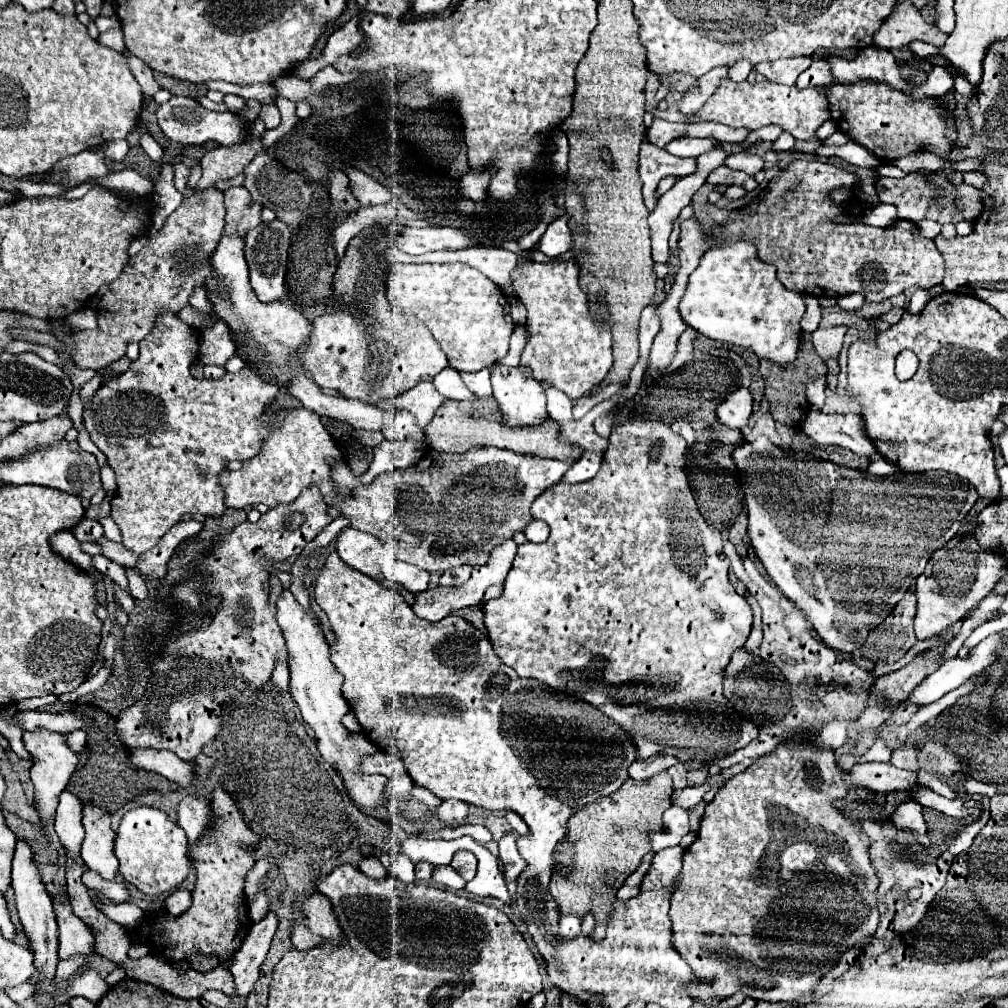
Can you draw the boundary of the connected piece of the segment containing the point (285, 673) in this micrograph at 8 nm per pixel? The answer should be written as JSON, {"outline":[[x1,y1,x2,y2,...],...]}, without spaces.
{"outline":[[277,662,272,674,272,681,277,689,288,689,290,672,286,662]]}

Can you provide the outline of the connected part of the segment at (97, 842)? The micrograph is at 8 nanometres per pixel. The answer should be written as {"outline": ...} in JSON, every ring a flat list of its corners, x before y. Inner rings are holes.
{"outline":[[82,804,82,826,84,826,84,842,82,842,82,860,86,866,94,872,98,872,104,880,112,880,118,872,118,858,114,856,114,840,116,832,112,830,112,816,108,810,94,806,94,804]]}

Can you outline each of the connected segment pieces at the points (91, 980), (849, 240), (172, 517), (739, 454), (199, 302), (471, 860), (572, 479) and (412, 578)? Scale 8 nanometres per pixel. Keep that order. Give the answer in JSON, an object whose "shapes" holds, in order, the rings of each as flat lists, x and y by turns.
{"shapes":[[[88,968,88,970,84,970,80,976,76,976,74,986,70,984,70,986,66,988,66,992,68,992,70,998,74,998,74,996,84,996,84,998,88,998,90,1002,96,1004,96,1002,108,992,108,988,110,988,110,986,96,974,96,970]],[[794,160,794,166,790,164,786,170,782,170,780,178,774,178,768,184,768,190,756,198,752,204,748,204,742,210,730,212,730,222,722,224,722,230,716,228,710,232,710,246,726,246,736,240,750,240,758,248,758,258,776,266,778,280,794,292,800,294,812,294,816,298,820,296,832,296,840,298,852,292,862,294,870,302,884,302,912,286,918,288,930,288,942,282,944,276,944,264,942,254,938,251,933,239,922,238,914,222,898,220,894,226,888,228,872,228,864,224,834,224,830,218,846,212,848,216,856,218,856,202,852,202,848,208,842,210,836,208,830,202,830,192,836,188,856,188,856,176,846,172,844,168,838,168,828,162,818,160]],[[174,312,158,314,152,330,138,344,138,360,134,360,124,374,106,380,94,392,92,406,88,404,84,408,82,420,90,440,106,454,106,460,116,474,118,490,110,502,110,516,122,530,122,544,128,550,142,554,154,548,184,514,222,516,226,504,218,474,224,472,232,460,244,462,254,458,272,430,282,426,282,420,274,424,262,422,264,406,278,396,280,388,262,380,262,376,250,368,242,368,235,374,227,372,217,380,194,378,190,374,190,366,198,359,198,332,184,324]],[[766,436,756,438,754,442,744,442,738,448,732,450,732,458,736,460,736,468,742,478,742,488,746,494,746,508,748,508,748,534,752,540,752,546,762,560,768,576,776,582,776,586,782,588,782,594,788,596,806,616,806,620,814,626,818,636,824,644,830,648,842,650,842,652,854,652,862,648,872,628,882,624,882,620,894,610,894,604,902,598,902,592,910,588,910,584,922,574,924,566,932,558,932,554,946,546,948,540,952,540,964,520,964,516,970,512,970,508,976,504,976,490,968,480,962,480,958,476,940,474,940,472,928,472,928,474,892,474,886,478,872,476,860,470,852,470,846,466,836,466,834,462,822,460,810,452,804,450,792,450,792,448,780,448,772,444]],[[196,286,196,288,192,290,192,294,190,294,190,304,192,304,196,310,200,310,200,312,206,312,206,314,212,312,212,310,210,310,210,302,208,302,208,298,206,298,206,290,204,290,202,286]],[[456,852,450,866,464,878,472,880,476,876,476,856,472,852]],[[584,452,582,458,578,462,572,464,572,468,566,472,564,476,564,484,576,484,576,482,584,482,590,480,602,462,602,454,594,454,594,452]],[[394,562,392,568,386,572,388,580,398,580,402,582,410,592,422,592,428,588,430,584,430,574,418,566,406,564,406,562]]]}

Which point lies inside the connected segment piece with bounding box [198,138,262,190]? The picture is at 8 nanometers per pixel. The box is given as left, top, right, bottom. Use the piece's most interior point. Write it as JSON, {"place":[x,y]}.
{"place":[223,163]}

